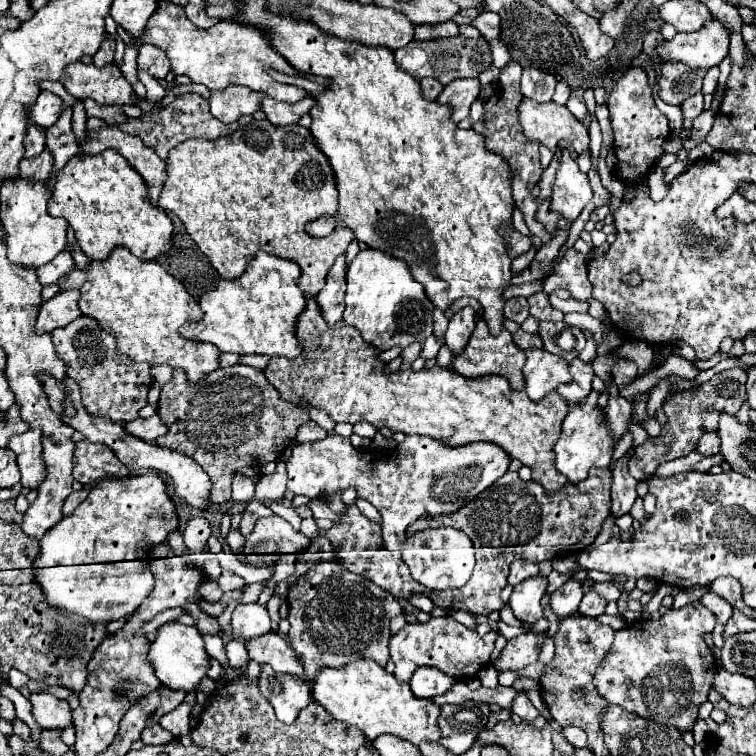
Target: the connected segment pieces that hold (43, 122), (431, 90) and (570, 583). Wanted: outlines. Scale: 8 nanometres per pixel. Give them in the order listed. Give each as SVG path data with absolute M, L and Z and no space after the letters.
M40 91L36 97L36 103L32 105L32 117L40 127L48 129L58 121L58 117L62 115L62 109L64 109L64 103L58 95L50 91Z
M426 77L426 79L420 81L420 89L422 89L422 97L424 97L426 101L436 101L438 93L442 91L442 83L438 83L438 79Z
M568 579L560 589L556 589L552 593L552 599L550 599L550 607L552 611L558 615L558 617L570 617L574 613L578 613L578 605L580 605L580 599L582 599L582 587L578 581L574 579Z

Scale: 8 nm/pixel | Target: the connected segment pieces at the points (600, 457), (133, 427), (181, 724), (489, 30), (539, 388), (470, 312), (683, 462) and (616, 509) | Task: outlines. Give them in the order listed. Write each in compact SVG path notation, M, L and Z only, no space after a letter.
M592 391L586 405L568 405L568 415L562 423L562 435L558 443L554 445L556 453L556 469L568 477L570 483L578 483L588 475L588 469L592 467L610 467L612 455L614 455L614 437L606 421L604 409L598 407L600 393Z
M136 417L134 421L126 423L124 425L126 433L134 435L134 437L140 437L142 441L154 441L158 439L160 435L166 433L166 425L160 421L160 417L148 417L148 419L142 419L142 417Z
M184 701L184 703L180 703L174 711L166 713L166 715L160 719L160 723L162 723L164 729L168 729L170 733L174 733L176 739L180 739L182 735L190 733L190 725L188 725L190 711L192 711L190 705Z
M482 11L476 19L472 19L472 27L476 27L486 41L500 35L500 25L498 23L500 23L498 15L490 13L490 11Z
M528 349L522 373L526 379L526 393L532 401L540 401L558 385L572 381L568 363L546 349Z
M464 307L450 319L444 341L446 341L446 347L450 349L452 357L456 357L458 353L462 353L466 349L474 327L476 327L476 311L472 307Z
M698 451L674 459L674 461L666 461L656 469L656 475L660 477L668 477L668 475L676 475L676 473L684 473L684 471L710 471L714 465L722 465L724 457L718 455L702 455Z
M634 445L626 451L624 457L620 457L612 467L612 515L620 517L628 513L636 501L636 485L638 481L628 473L628 461L634 455Z

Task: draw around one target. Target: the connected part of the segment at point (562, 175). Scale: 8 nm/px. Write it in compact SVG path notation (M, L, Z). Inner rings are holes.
M564 149L560 157L560 167L554 181L550 211L562 215L566 221L576 221L582 209L592 201L594 191L590 187L588 175L578 169L578 163Z

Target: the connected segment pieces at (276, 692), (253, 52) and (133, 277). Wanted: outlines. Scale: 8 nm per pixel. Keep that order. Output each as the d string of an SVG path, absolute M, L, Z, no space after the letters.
M260 665L258 689L270 701L276 717L282 723L292 723L298 711L312 701L306 681L300 677L290 677L286 673L276 673L270 669L270 665Z
M162 1L158 11L150 17L146 25L146 33L140 41L134 43L152 43L164 49L172 61L172 71L178 75L188 75L194 83L206 85L210 91L220 91L230 85L244 85L252 91L264 91L268 97L276 101L300 101L310 93L298 89L296 85L278 83L268 71L278 71L284 75L302 77L304 73L296 73L296 69L272 47L270 35L256 25L242 25L238 21L218 21L218 25L210 29L200 29L192 25L186 17L182 5Z
M118 247L106 261L92 261L88 271L72 269L70 273L66 273L66 277L60 279L60 289L80 289L80 311L88 317L94 317L102 325L102 329L112 333L118 341L118 353L126 353L136 363L144 361L148 365L170 365L172 369L182 369L188 377L188 383L200 381L220 365L218 347L194 339L184 339L180 335L180 327L184 323L200 321L204 313L198 301L184 289L184 285L156 261L142 261L134 257L126 247Z

